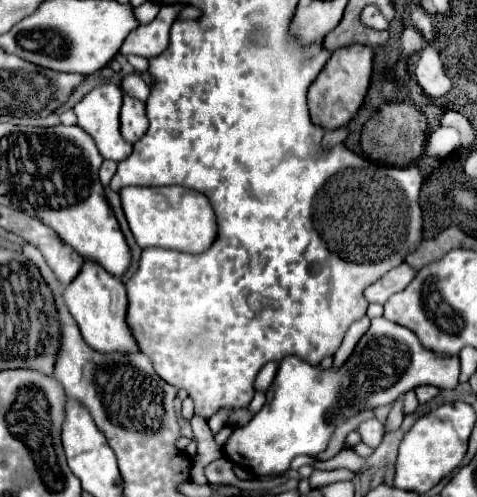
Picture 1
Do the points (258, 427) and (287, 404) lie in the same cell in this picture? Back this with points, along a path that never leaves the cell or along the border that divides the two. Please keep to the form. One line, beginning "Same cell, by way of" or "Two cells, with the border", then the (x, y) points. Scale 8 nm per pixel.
Same cell, by way of (277, 417)

